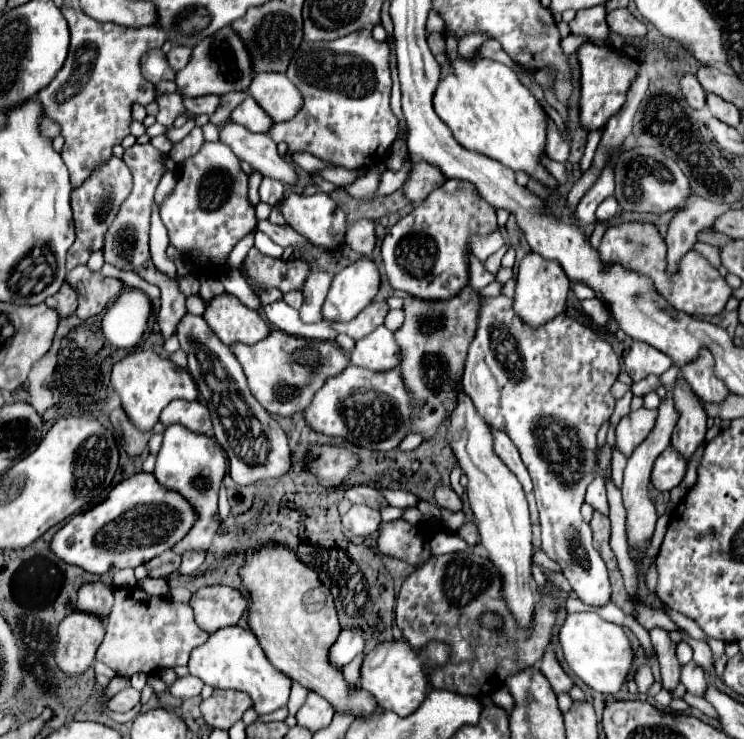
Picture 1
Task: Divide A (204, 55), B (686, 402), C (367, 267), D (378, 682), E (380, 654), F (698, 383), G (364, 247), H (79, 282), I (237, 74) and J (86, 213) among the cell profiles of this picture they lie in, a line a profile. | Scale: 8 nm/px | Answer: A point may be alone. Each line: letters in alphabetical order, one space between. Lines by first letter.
A I
B
C
D E
F
G
H
J

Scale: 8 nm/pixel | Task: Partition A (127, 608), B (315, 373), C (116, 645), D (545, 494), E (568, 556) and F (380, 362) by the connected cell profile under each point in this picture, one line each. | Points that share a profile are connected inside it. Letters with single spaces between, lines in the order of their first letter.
A C
B
D E
F

